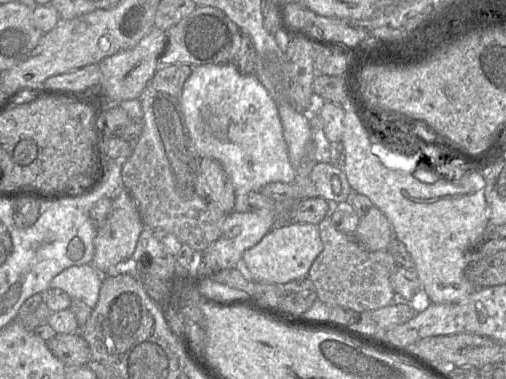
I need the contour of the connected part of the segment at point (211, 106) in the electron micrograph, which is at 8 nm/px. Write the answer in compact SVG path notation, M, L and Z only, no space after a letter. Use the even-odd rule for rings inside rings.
M234 63L195 65L192 67L191 75L184 83L179 104L195 149L201 159L204 157L212 158L223 166L234 185L235 199L237 195L259 192L263 186L271 182L292 183L295 180L296 169L305 154L306 145L312 139L310 113L299 113L289 103L276 103L255 75L242 74Z

